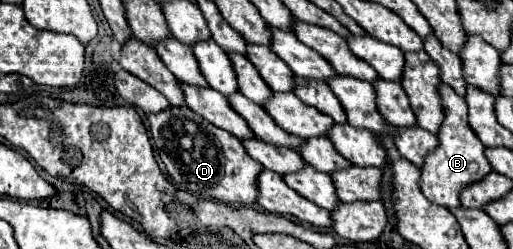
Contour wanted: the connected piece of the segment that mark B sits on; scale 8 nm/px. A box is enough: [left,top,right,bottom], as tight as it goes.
[419,82,491,208]

